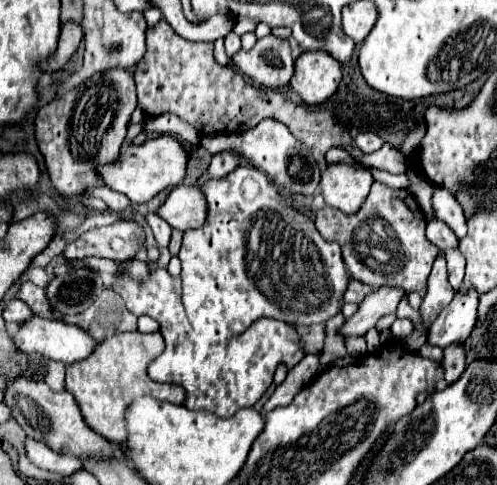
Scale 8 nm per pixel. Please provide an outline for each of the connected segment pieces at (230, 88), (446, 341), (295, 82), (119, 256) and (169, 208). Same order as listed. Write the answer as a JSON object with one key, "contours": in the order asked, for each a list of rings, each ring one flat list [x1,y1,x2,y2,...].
{"contours":[[[161,19,155,27,147,29,147,53,137,63,133,73,137,85,139,107,149,115,173,113,201,135,217,133,245,133,265,117,275,117,289,127,293,137,307,145,321,169,327,167,325,153,331,147,353,145,351,135,335,123,329,111,309,111,303,105,287,101,281,93,253,87,235,73,231,67,223,67,213,59,213,43,193,43,179,37,173,27]],[[471,287,457,289,453,301,443,309,429,329,427,341,445,349,455,341,465,341,475,327,479,307,479,293]],[[301,53,295,61,291,87,307,105,325,103,341,83,341,65,329,53]],[[129,219,89,229,69,243,63,255,67,259,109,257,115,261,125,261,133,259,141,247,145,247,145,229]],[[179,185,157,209,157,215,161,215,171,227,179,231,199,229,207,219,207,199,197,187]]]}

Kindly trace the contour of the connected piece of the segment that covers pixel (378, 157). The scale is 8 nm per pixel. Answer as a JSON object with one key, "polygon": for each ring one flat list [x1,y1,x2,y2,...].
{"polygon":[[385,143,379,151,375,151,375,153,371,153,371,155,361,155,357,149,353,149,353,147,343,147,343,149,347,149,353,157,357,157,361,163,365,163,367,167,375,167,375,169,383,169,383,171,389,171,389,173,395,173,395,175,399,175,399,173,405,173,405,155,397,149,397,147,393,147,393,145,389,145,389,143]]}

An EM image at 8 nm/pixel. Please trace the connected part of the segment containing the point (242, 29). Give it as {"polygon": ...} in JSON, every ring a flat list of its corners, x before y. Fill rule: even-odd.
{"polygon":[[238,19,232,31,235,33,242,33,242,35,245,33,254,32,258,23,259,22,257,20,252,19]]}

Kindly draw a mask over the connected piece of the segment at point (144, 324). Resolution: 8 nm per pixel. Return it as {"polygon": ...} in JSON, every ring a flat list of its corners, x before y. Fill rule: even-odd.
{"polygon":[[143,315,138,318,137,329,142,333,152,333,159,330,159,324,151,317]]}

